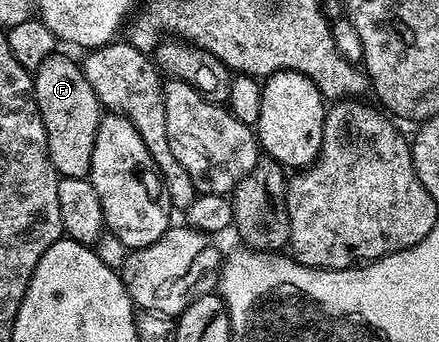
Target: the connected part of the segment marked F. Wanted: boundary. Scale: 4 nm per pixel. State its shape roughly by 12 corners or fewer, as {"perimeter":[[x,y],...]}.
{"perimeter":[[47,56],[33,98],[51,164],[88,178],[103,107],[82,63]]}

